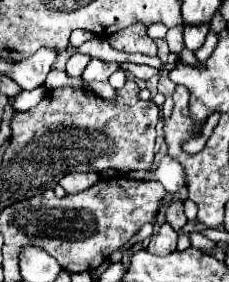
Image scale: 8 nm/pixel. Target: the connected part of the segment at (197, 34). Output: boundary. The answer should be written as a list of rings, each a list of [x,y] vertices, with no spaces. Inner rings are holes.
[[[185,24],[183,26],[185,30],[183,30],[183,38],[185,38],[185,46],[189,48],[189,50],[197,50],[197,48],[201,48],[201,44],[205,42],[205,36],[207,36],[207,32],[209,32],[209,24],[201,24],[201,26],[191,26],[191,24]]]

